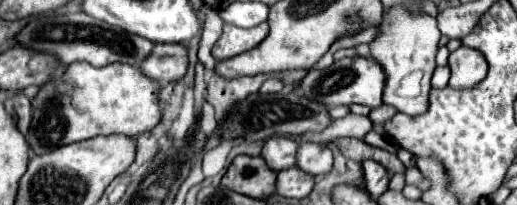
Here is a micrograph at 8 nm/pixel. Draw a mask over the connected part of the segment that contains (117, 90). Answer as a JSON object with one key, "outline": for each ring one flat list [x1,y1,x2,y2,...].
{"outline":[[72,62,60,78,46,82,34,96,34,116,28,142,36,154,44,154,56,146,82,142,100,134,124,134,128,138,138,138,162,120,158,94,160,84,142,74,138,66,116,62,96,68,88,62]]}

